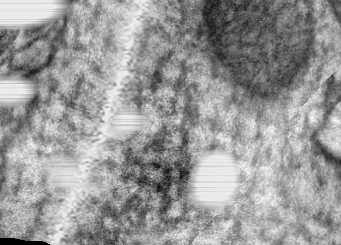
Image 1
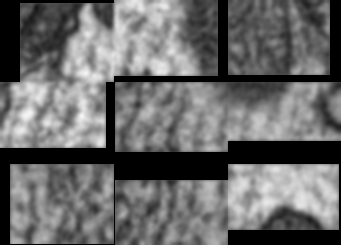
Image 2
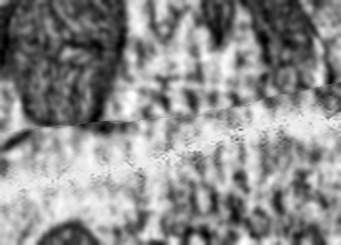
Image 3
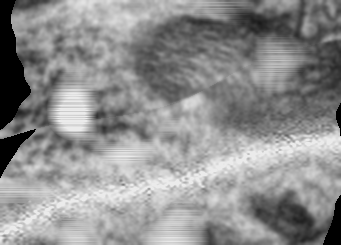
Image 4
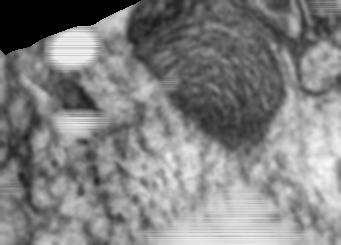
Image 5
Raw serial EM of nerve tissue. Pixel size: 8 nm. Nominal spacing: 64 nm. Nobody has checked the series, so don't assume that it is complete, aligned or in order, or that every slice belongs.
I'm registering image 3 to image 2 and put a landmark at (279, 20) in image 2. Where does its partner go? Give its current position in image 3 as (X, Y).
(23, 28)

